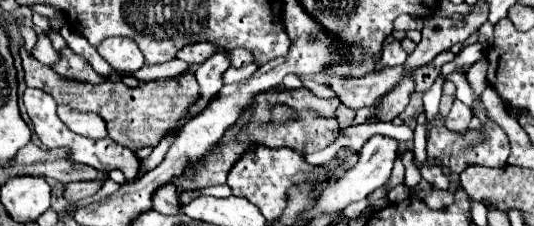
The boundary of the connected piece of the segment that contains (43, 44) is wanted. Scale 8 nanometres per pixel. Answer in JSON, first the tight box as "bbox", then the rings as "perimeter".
{"bbox":[32,31,58,65],"perimeter":[[[38,31],[38,41],[36,41],[34,49],[32,49],[32,55],[34,55],[38,61],[42,61],[44,65],[52,65],[52,61],[56,61],[56,53],[58,53],[58,51],[52,47],[50,39],[48,39],[42,31]]]}

